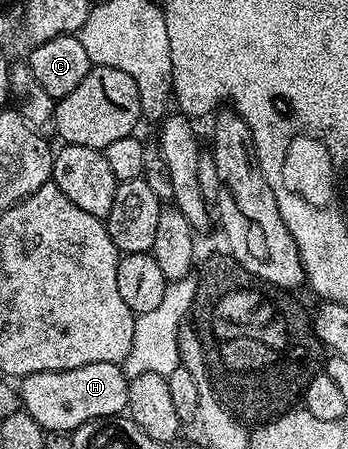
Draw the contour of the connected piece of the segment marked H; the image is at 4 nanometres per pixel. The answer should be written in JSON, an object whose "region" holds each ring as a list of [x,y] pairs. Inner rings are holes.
{"region":[[[116,363],[80,365],[80,369],[23,375],[20,379],[21,410],[36,417],[38,424],[47,433],[51,431],[73,433],[80,425],[93,419],[121,416],[126,411],[129,384],[130,379]]]}

